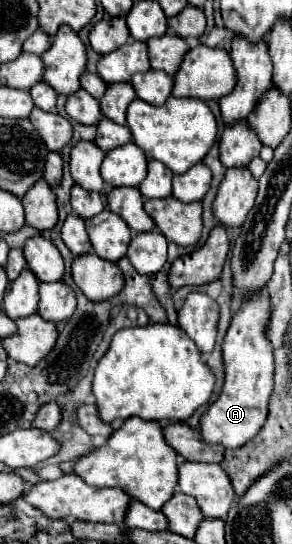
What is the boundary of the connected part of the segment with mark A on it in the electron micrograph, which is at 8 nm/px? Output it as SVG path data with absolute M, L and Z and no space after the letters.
M266 289L244 299L238 311L232 315L230 329L222 343L224 363L224 387L222 393L206 413L200 417L200 439L210 445L222 445L224 449L236 449L248 443L264 425L268 415L268 397L274 385L274 357L268 339L264 337L264 323L268 323L268 295Z

